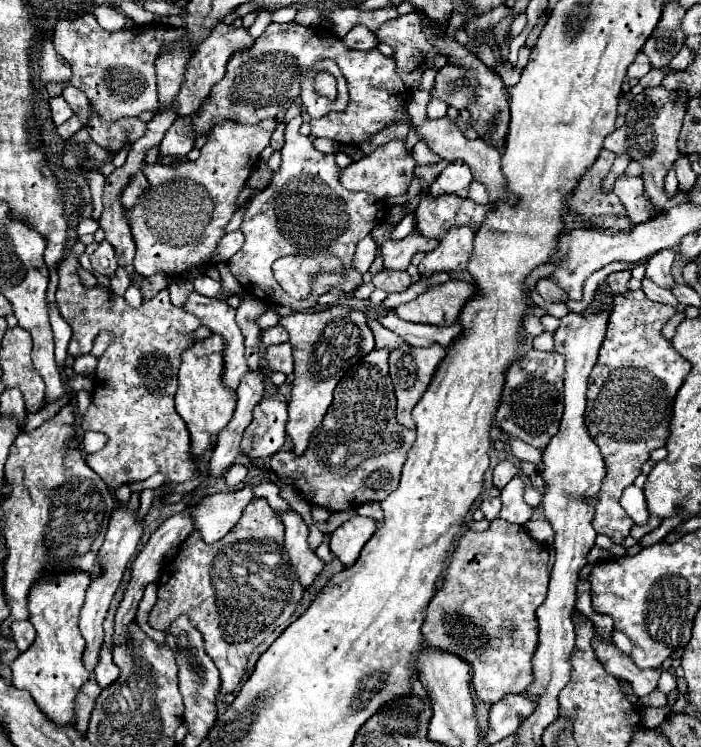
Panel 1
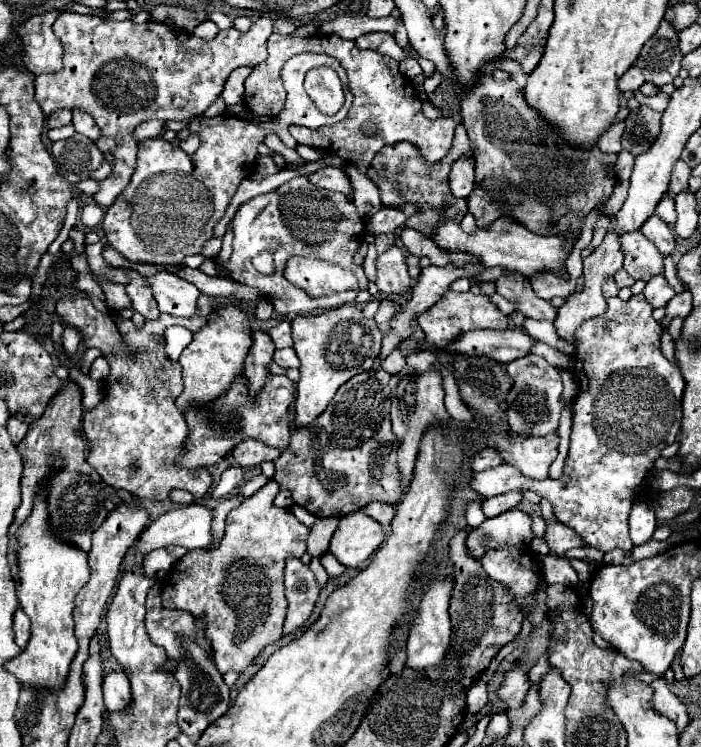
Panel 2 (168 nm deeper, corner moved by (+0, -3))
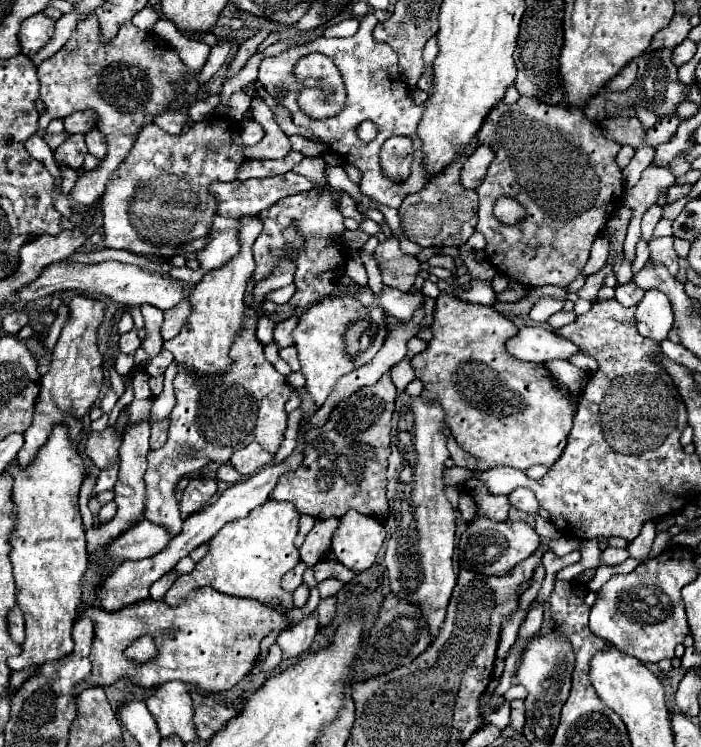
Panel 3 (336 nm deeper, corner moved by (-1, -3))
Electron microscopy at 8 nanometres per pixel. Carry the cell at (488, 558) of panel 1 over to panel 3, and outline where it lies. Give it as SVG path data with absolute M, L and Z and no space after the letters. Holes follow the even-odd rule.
M523 699L511 701L511 723L517 731L523 731L523 725L525 725L525 701Z

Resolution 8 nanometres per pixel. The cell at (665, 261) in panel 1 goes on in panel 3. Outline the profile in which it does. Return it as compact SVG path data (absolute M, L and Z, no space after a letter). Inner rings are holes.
M657 289L645 291L645 297L637 305L637 329L641 335L655 341L663 341L673 325L673 309L665 293Z

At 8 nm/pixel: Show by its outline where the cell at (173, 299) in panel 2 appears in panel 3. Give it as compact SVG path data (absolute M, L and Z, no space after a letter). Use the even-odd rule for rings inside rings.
M69 261L51 263L49 267L43 269L43 273L31 285L27 285L25 289L19 291L19 297L23 301L35 301L35 299L43 299L47 295L61 293L61 291L101 293L101 295L107 295L111 301L115 301L119 305L149 303L149 305L155 305L163 311L175 307L177 303L181 303L185 299L185 289L183 289L183 283L179 279L149 273L147 269L127 265L127 263L119 263L119 261L103 261L103 263L95 263L95 265L69 263Z

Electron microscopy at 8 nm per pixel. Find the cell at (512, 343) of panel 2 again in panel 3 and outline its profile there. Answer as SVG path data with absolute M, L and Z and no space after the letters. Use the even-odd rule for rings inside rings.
M521 327L517 335L507 341L507 351L519 361L543 363L549 359L569 359L579 349L551 329Z

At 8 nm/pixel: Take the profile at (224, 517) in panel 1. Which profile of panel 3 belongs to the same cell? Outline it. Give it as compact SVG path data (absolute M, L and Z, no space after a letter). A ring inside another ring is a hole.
M143 519L129 531L125 531L119 539L109 543L105 553L117 559L137 561L157 555L171 543L171 539L173 535L163 525L149 523L147 519Z

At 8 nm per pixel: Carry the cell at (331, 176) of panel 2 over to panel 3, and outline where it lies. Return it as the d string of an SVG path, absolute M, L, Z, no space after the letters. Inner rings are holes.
M283 173L277 177L267 177L267 179L247 179L247 181L231 181L231 183L213 183L209 187L209 191L213 193L213 197L219 201L219 215L223 217L255 217L259 211L267 209L269 205L277 203L279 199L293 195L293 193L301 193L301 191L309 191L313 189L317 183L311 179L305 179L303 175L297 173Z

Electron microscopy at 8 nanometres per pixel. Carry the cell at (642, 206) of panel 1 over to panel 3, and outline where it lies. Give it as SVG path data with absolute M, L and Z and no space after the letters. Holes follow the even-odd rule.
M661 237L661 239L651 239L649 241L649 251L651 251L651 259L655 263L663 263L671 275L677 273L679 265L679 257L673 249L673 237Z

